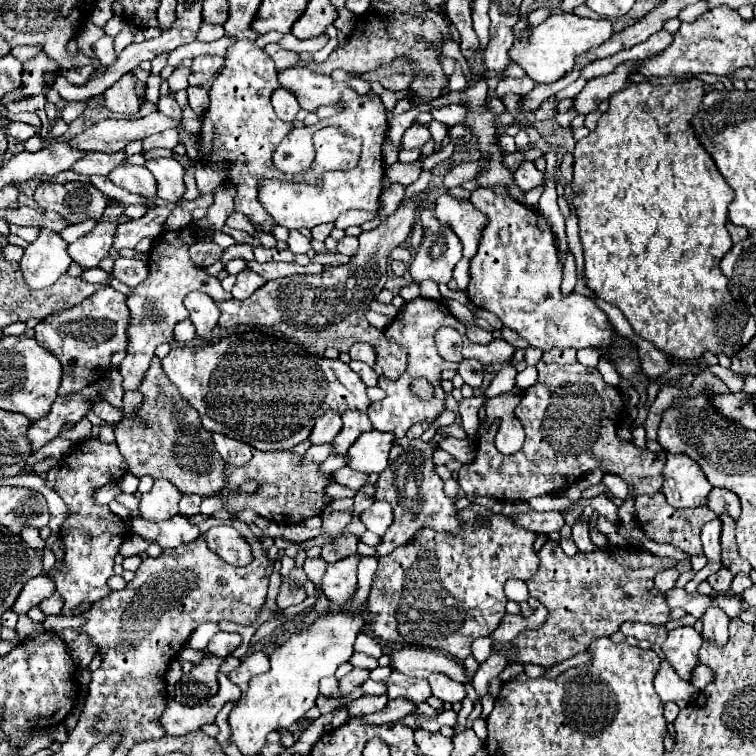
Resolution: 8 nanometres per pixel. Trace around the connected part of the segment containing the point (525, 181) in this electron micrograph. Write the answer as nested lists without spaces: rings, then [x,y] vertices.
[[[524,161],[524,163],[516,169],[514,179],[516,179],[516,183],[520,185],[520,189],[530,191],[530,189],[538,187],[538,185],[542,183],[542,179],[544,179],[544,177],[542,177],[542,173],[534,167],[534,163],[532,163],[532,161]]]

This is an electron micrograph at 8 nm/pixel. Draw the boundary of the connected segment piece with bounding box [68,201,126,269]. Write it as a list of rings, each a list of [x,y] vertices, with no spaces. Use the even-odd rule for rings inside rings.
[[[116,201],[116,205],[108,205],[102,217],[96,221],[96,227],[88,231],[84,237],[68,245],[68,253],[72,261],[80,263],[84,269],[98,267],[100,259],[108,255],[108,249],[112,247],[112,239],[116,235],[116,227],[120,219],[124,217],[126,205],[122,201]]]

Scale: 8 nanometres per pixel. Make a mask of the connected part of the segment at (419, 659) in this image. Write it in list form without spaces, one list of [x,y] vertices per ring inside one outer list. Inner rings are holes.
[[[400,649],[392,653],[392,667],[408,677],[426,679],[430,673],[444,673],[454,681],[472,683],[472,677],[466,673],[462,663],[456,663],[452,657],[446,657],[444,653],[436,653],[432,649]]]

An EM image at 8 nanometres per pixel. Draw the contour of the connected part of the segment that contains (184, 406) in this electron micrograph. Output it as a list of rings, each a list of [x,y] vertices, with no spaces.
[[[158,357],[152,359],[138,391],[144,397],[142,407],[114,427],[116,443],[128,461],[130,473],[136,477],[150,475],[154,479],[168,479],[186,495],[196,493],[200,497],[212,497],[224,489],[224,461],[212,445],[212,433],[202,427],[196,409],[192,409],[192,405],[180,397],[176,385],[168,381]]]

